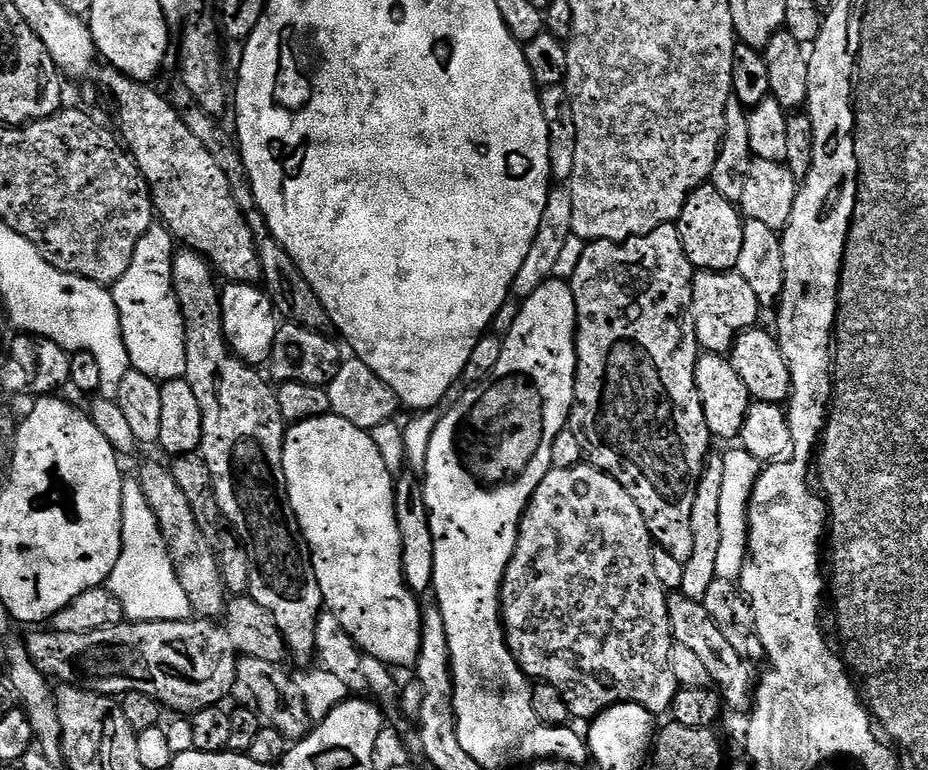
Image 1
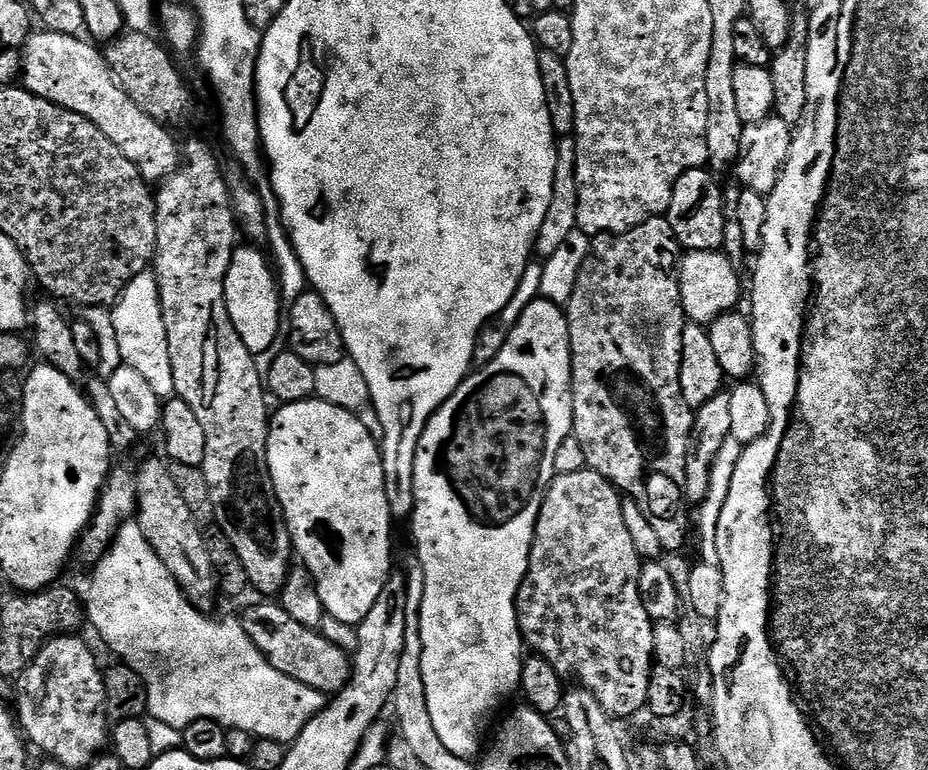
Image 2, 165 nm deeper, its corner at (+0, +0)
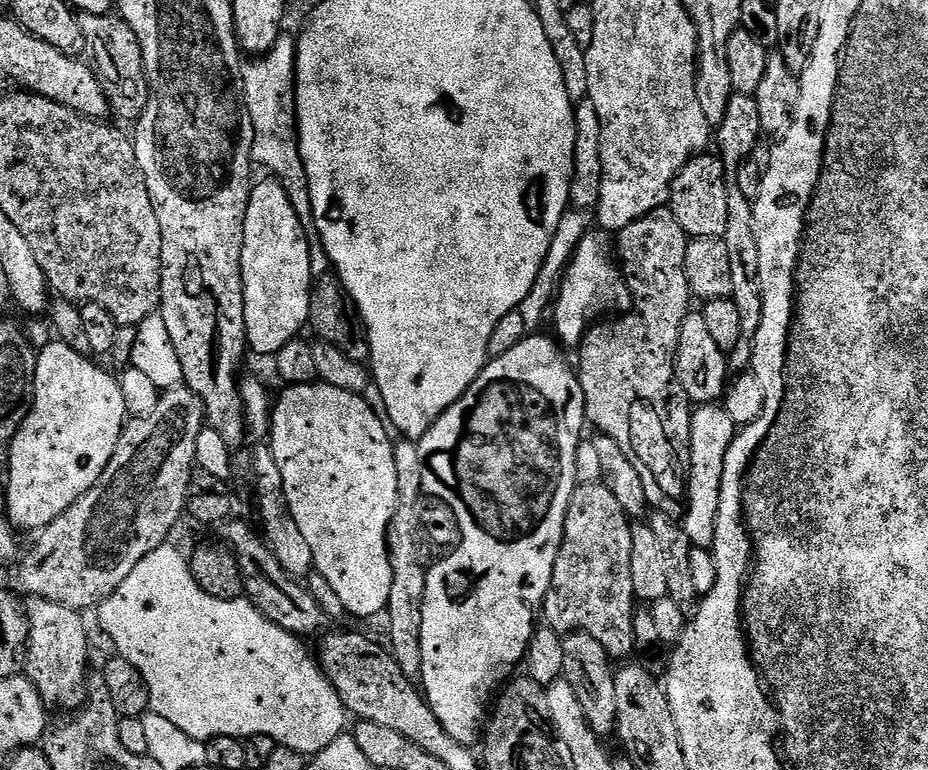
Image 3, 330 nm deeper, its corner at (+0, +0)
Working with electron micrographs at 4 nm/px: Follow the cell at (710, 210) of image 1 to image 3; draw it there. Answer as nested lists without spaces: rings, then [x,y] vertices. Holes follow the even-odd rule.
[[[697,154],[682,166],[672,183],[670,207],[678,226],[689,238],[719,240],[726,234],[728,185],[724,164],[719,155]]]

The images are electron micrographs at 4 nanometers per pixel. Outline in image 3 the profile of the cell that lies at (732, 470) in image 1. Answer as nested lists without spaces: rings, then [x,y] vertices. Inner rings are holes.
[[[719,403],[701,404],[692,413],[692,441],[686,465],[686,511],[682,525],[693,548],[711,549],[714,542],[724,459],[737,431],[734,419],[730,418],[726,408]]]

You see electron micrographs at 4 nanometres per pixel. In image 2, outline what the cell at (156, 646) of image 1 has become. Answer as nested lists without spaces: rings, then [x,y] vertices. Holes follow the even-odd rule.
[[[280,602],[264,603],[268,604],[256,604],[242,613],[245,628],[261,654],[276,670],[316,691],[325,694],[343,692],[353,674],[354,665],[349,653],[328,641],[319,630],[307,628],[302,622],[298,622],[298,618],[291,616]]]

